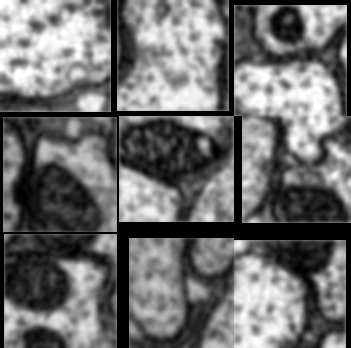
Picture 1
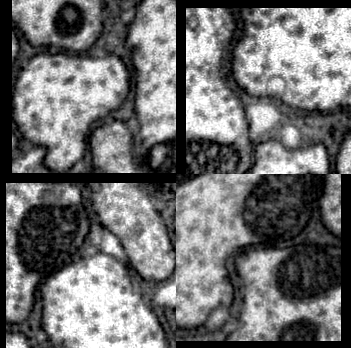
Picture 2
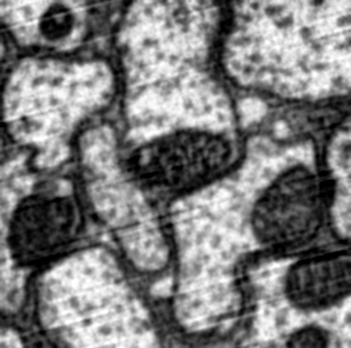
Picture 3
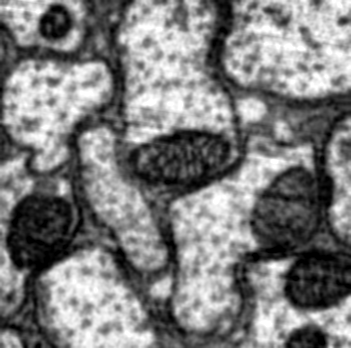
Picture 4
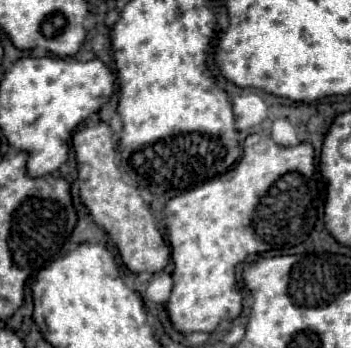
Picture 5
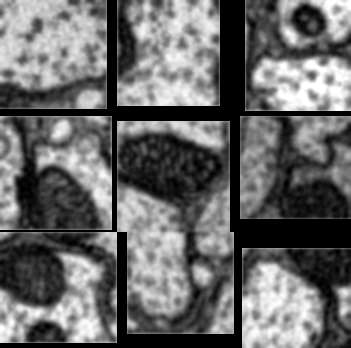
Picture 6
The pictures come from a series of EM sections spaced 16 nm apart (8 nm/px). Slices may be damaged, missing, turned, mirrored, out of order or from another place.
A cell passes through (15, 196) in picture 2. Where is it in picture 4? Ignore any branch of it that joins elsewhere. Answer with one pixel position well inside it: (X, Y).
(32, 219)

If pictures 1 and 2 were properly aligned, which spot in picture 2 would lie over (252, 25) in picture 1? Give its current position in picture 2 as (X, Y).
(104, 20)

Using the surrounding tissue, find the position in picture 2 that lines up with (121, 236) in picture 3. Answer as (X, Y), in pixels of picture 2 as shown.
(126, 244)

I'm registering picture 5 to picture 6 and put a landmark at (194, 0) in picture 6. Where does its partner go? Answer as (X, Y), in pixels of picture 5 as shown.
(142, 10)

